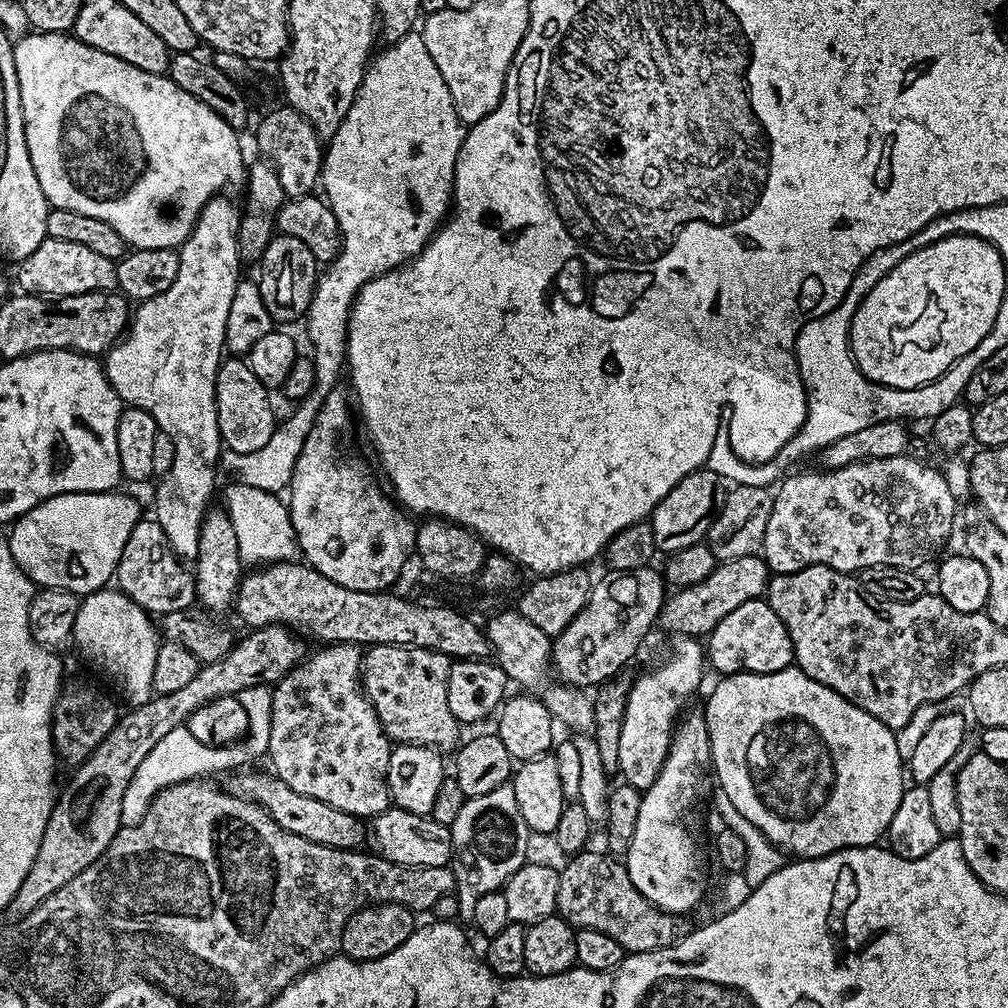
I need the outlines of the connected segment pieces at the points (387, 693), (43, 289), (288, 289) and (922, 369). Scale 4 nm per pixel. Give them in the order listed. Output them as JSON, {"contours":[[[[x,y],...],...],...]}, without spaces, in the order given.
{"contours":[[[[374,644],[363,653],[364,693],[374,706],[389,740],[396,744],[425,744],[437,750],[457,747],[462,728],[454,714],[450,714],[450,702],[446,702],[452,666],[449,657],[434,650],[407,648],[401,644]]],[[[45,238],[25,260],[19,261],[16,280],[20,283],[19,291],[30,296],[69,296],[87,292],[111,293],[116,288],[116,261],[89,250],[86,246],[77,246],[75,242],[58,242]]],[[[277,234],[272,237],[266,254],[258,262],[260,276],[260,297],[271,314],[273,321],[280,326],[292,326],[296,319],[307,313],[318,283],[318,263],[309,247],[299,238]]],[[[947,236],[902,258],[866,294],[854,314],[848,345],[852,347],[856,369],[870,382],[891,388],[917,388],[938,379],[990,334],[1006,290],[1004,276],[1006,269],[996,247],[977,236]]]]}

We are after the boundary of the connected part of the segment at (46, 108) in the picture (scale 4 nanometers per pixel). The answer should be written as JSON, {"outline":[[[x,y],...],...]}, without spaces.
{"outline":[[[63,32],[27,33],[21,40],[15,41],[12,53],[14,66],[18,74],[18,90],[22,102],[24,115],[24,133],[26,146],[30,150],[30,162],[34,166],[34,174],[42,186],[42,194],[46,194],[52,208],[74,210],[78,214],[90,214],[90,218],[102,218],[102,222],[110,222],[118,234],[122,234],[125,245],[129,249],[138,248],[174,248],[179,249],[185,238],[192,233],[200,211],[210,202],[213,196],[221,195],[224,187],[233,180],[243,185],[246,180],[246,159],[240,149],[240,140],[237,129],[232,128],[225,120],[218,118],[206,102],[198,102],[194,94],[186,94],[182,86],[173,82],[171,76],[158,72],[147,72],[130,62],[122,62],[122,58],[114,58],[114,54],[106,54],[94,46],[86,46],[75,35]]]}

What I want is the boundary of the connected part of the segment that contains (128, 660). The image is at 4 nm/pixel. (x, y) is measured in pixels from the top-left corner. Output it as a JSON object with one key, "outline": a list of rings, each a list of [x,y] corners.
{"outline":[[[120,490],[67,492],[61,496],[52,496],[49,500],[41,500],[38,506],[34,506],[34,510],[30,510],[15,521],[7,533],[14,562],[31,578],[33,585],[40,588],[61,588],[67,592],[75,592],[77,596],[83,598],[78,618],[74,618],[71,643],[76,644],[81,658],[94,671],[101,672],[132,706],[144,704],[154,695],[152,691],[154,662],[158,660],[162,636],[158,631],[157,621],[142,606],[138,606],[138,602],[134,602],[126,593],[115,587],[100,587],[115,577],[116,567],[122,558],[122,546],[126,546],[130,530],[134,530],[134,526],[141,518],[139,502],[132,496],[123,496]]]}

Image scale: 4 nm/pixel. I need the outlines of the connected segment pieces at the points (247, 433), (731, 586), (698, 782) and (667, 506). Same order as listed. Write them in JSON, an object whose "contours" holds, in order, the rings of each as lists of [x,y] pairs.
{"contours":[[[[225,359],[220,365],[220,373],[216,375],[216,409],[218,410],[218,430],[225,449],[250,454],[262,449],[270,442],[270,434],[278,426],[278,416],[272,413],[270,390],[258,382],[258,374],[250,370],[247,359]]],[[[760,554],[717,563],[714,574],[710,574],[706,582],[673,591],[665,599],[664,608],[660,611],[659,627],[664,627],[676,636],[707,637],[714,630],[714,626],[718,626],[718,622],[722,622],[726,614],[738,610],[742,602],[761,599],[767,593],[769,579],[768,564]]],[[[703,711],[691,712],[676,725],[668,757],[658,778],[654,778],[654,786],[643,789],[634,842],[630,842],[626,853],[630,882],[651,904],[673,914],[685,914],[696,903],[699,905],[710,888],[710,844],[704,841],[704,799],[709,799],[714,788],[710,775],[712,747]]],[[[705,466],[683,476],[678,486],[674,486],[674,490],[670,490],[670,494],[658,502],[651,514],[650,523],[657,549],[661,553],[671,554],[701,543],[707,537],[714,518],[720,513],[725,495],[726,487],[712,466]]]]}

